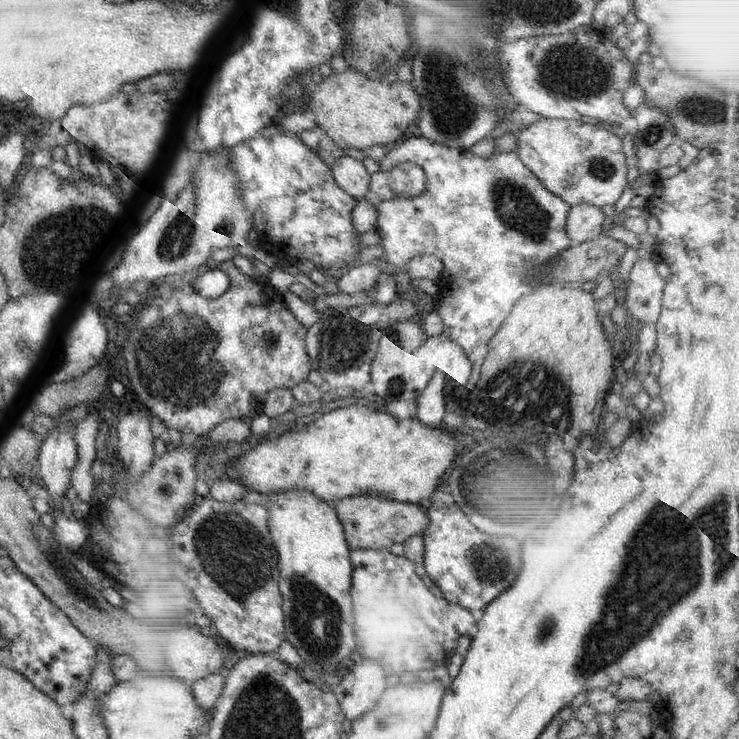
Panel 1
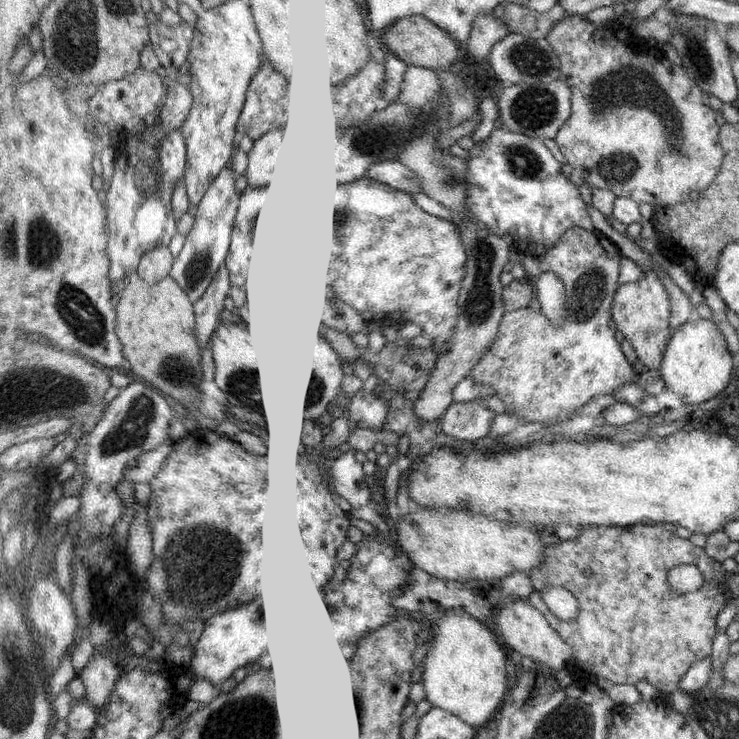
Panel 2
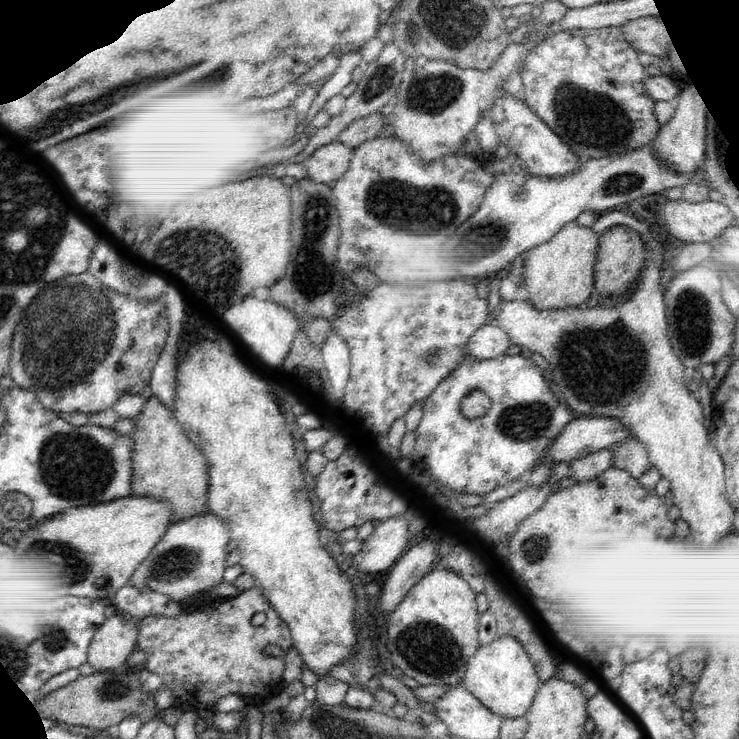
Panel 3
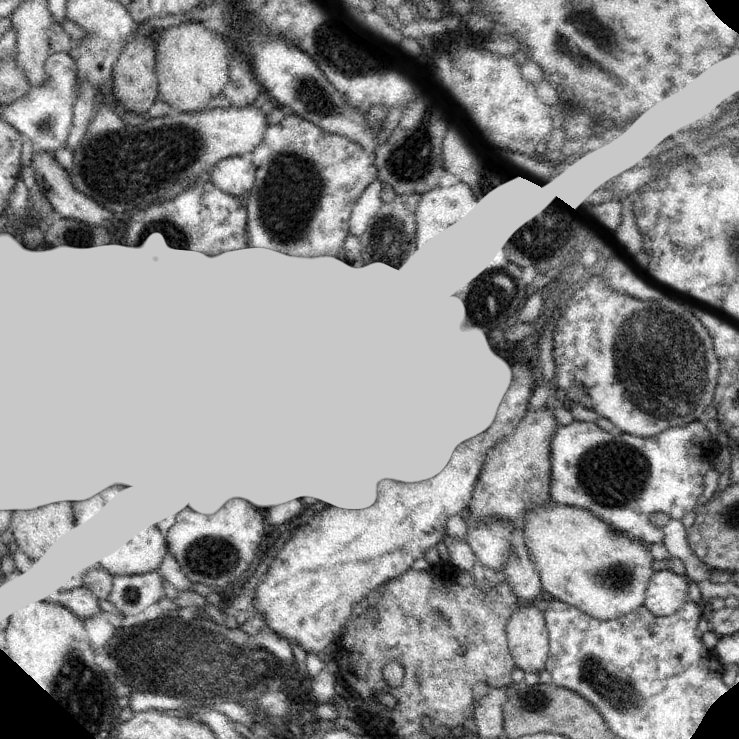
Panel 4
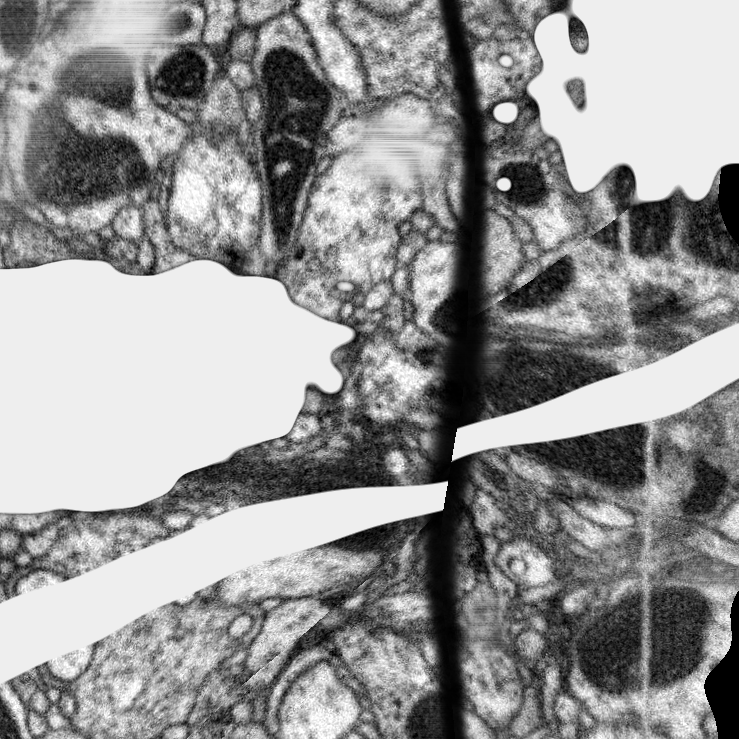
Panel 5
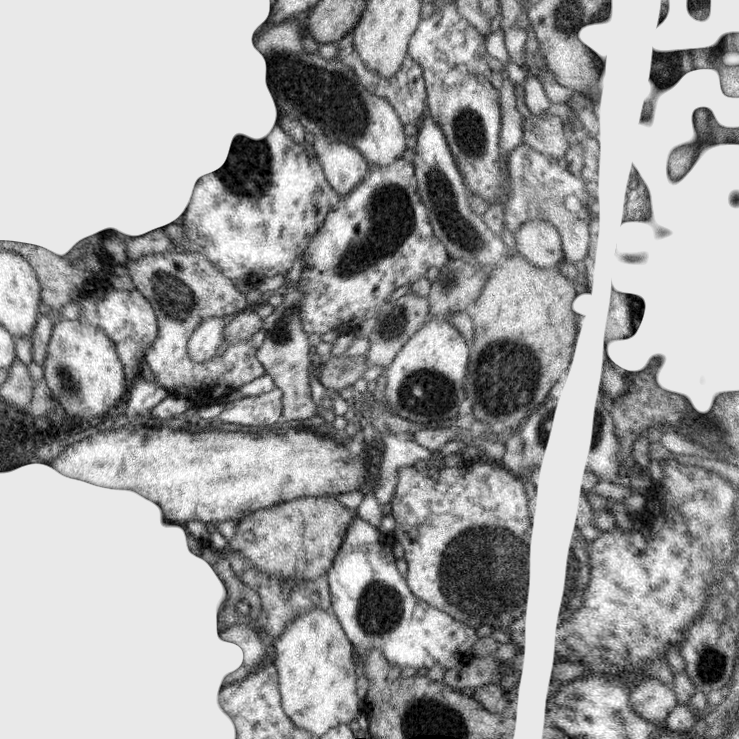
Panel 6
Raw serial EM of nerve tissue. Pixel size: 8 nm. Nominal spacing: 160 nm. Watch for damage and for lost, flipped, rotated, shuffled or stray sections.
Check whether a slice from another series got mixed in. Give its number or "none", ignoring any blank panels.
none

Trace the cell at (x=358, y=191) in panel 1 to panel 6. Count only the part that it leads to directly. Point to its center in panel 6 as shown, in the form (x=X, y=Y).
(x=343, y=169)

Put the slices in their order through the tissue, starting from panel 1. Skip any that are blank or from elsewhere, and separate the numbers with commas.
1, 3, 4, 6, 2, 5

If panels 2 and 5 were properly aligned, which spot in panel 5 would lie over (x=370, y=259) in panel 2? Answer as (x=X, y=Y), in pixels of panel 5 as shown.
(x=365, y=222)

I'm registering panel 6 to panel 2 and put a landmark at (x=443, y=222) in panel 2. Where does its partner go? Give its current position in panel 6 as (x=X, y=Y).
(x=326, y=235)

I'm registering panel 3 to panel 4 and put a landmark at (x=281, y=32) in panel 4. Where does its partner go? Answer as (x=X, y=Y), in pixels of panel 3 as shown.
(x=496, y=208)

